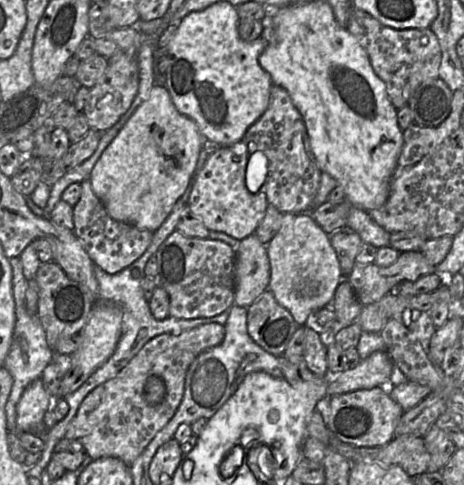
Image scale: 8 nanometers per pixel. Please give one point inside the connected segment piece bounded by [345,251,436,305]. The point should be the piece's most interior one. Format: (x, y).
(370, 282)

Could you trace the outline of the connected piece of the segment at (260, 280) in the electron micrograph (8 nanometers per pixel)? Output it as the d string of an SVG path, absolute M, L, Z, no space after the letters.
M255 234L240 241L235 263L234 304L248 308L270 282L267 247Z

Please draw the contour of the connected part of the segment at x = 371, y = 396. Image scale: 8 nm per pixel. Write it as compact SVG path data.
M387 387L362 389L321 400L316 410L321 410L325 424L341 441L356 447L377 447L388 444L404 414L402 407L391 398Z

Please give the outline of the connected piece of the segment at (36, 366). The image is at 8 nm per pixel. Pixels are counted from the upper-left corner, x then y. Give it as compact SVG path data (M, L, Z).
M18 257L7 258L12 272L12 293L15 303L15 326L12 342L3 366L13 378L13 385L5 405L8 432L17 432L16 407L26 387L41 377L45 367L53 360L53 351L48 347L45 332L37 315L30 315L25 309L25 291L28 281L25 279L22 264Z

